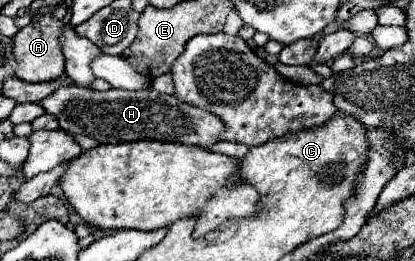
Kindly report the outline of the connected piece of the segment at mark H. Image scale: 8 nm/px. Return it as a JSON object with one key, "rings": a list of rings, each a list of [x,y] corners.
{"rings":[[[63,86],[57,88],[51,96],[37,102],[43,110],[59,120],[61,130],[71,134],[85,134],[95,138],[99,144],[121,144],[121,142],[135,142],[135,140],[159,140],[159,142],[175,142],[175,144],[189,144],[211,148],[213,144],[221,142],[223,122],[219,116],[185,104],[177,100],[173,94],[161,94],[155,90],[107,90],[95,92],[91,88],[81,86]]]}

